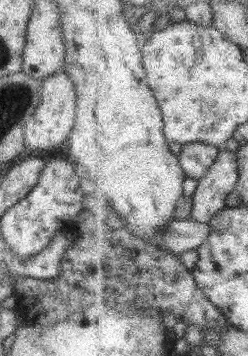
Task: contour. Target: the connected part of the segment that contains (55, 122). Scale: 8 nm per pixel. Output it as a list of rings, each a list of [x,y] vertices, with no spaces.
[[[65,69],[46,77],[43,80],[43,88],[41,88],[41,102],[24,127],[25,145],[41,152],[47,151],[47,149],[63,149],[71,131],[74,130],[76,111],[77,92],[75,92],[75,84]]]

